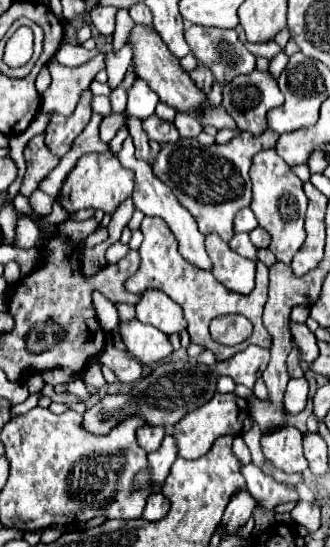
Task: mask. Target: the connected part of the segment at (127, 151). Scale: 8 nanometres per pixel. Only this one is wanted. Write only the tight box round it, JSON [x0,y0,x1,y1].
[116,136,212,270]

